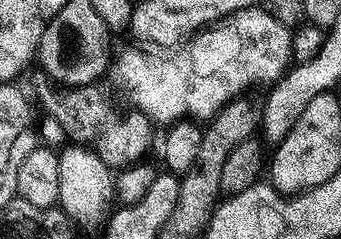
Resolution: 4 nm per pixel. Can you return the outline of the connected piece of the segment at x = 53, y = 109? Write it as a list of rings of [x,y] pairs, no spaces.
[[[39,74],[39,77],[37,77],[35,80],[35,96],[34,96],[34,99],[37,101],[37,104],[38,104],[37,99],[39,99],[40,106],[43,107],[45,111],[47,111],[47,113],[45,113],[46,119],[52,120],[53,122],[57,122],[57,126],[61,126],[61,130],[63,131],[64,137],[66,137],[66,139],[70,141],[72,145],[89,146],[91,151],[98,154],[100,159],[102,159],[105,163],[107,163],[107,165],[109,165],[112,169],[115,169],[115,170],[122,169],[124,166],[130,166],[136,162],[142,161],[144,157],[146,157],[146,156],[143,156],[147,152],[146,138],[143,136],[135,136],[139,132],[139,123],[141,123],[140,117],[135,114],[130,114],[131,116],[126,116],[125,113],[118,112],[117,109],[110,108],[109,105],[103,104],[106,102],[107,96],[105,93],[102,92],[101,89],[99,89],[99,86],[96,86],[95,84],[86,84],[83,88],[69,88],[62,84],[55,83],[54,80],[48,78],[46,75]]]

